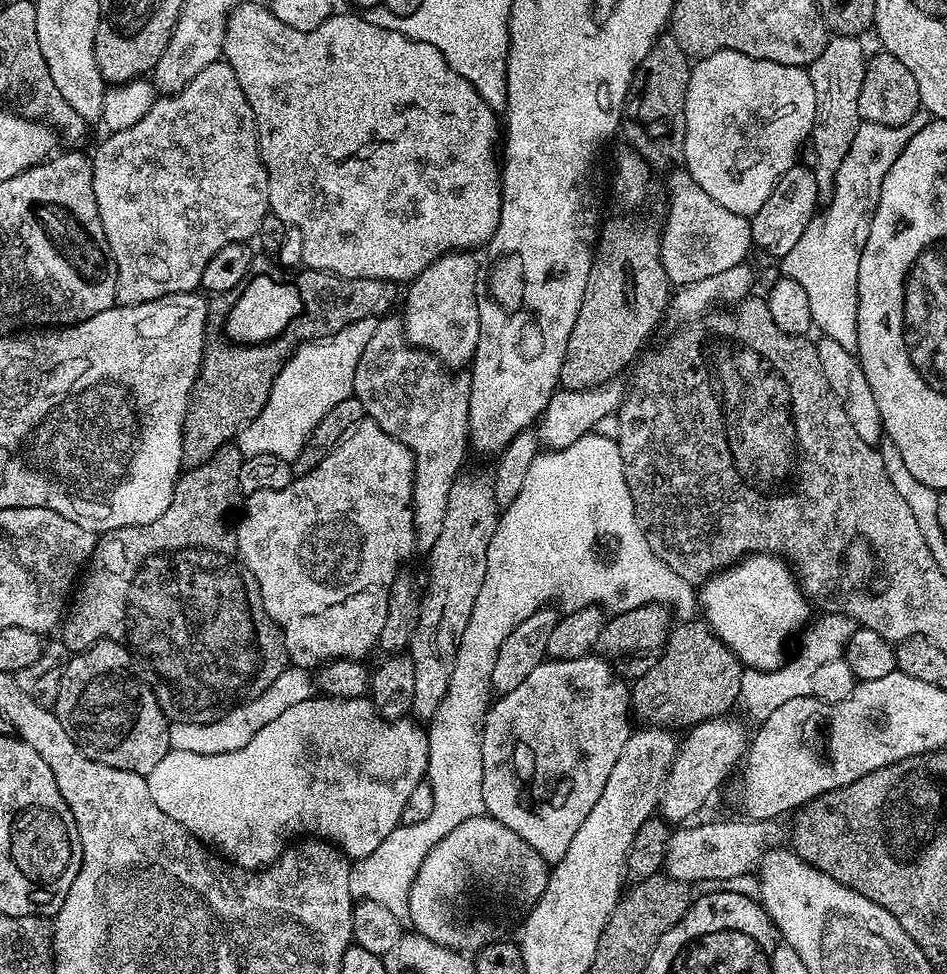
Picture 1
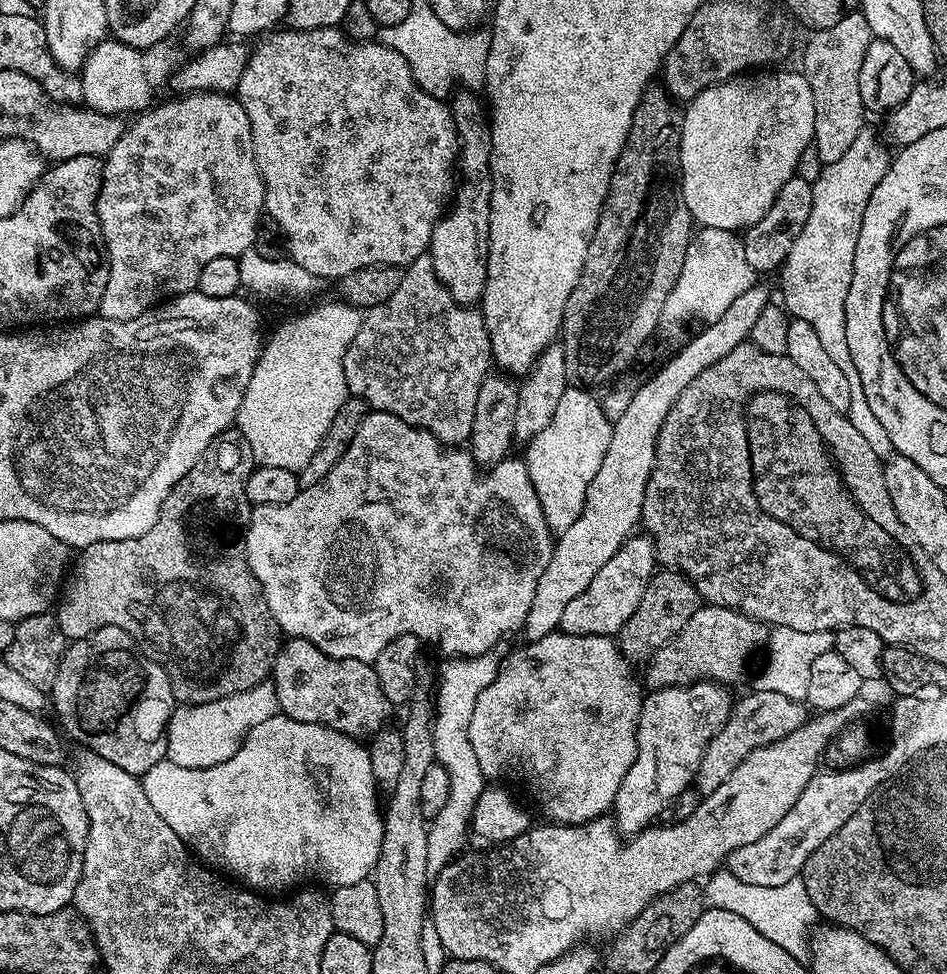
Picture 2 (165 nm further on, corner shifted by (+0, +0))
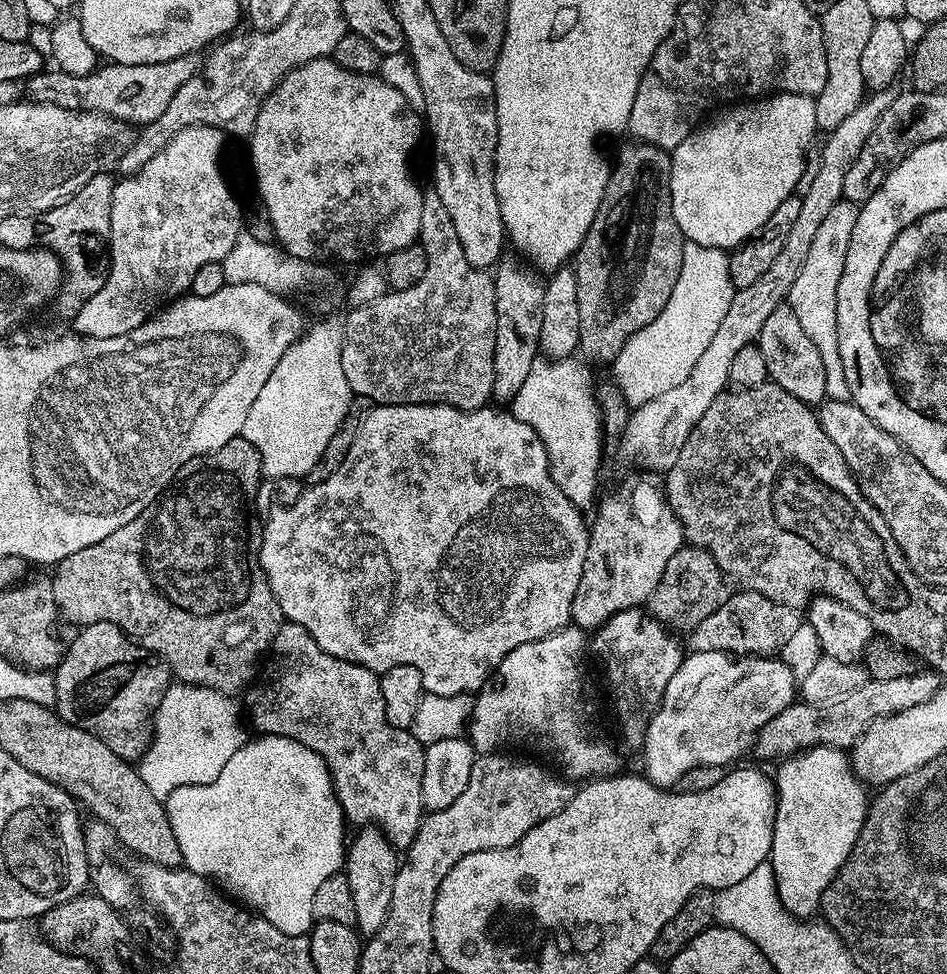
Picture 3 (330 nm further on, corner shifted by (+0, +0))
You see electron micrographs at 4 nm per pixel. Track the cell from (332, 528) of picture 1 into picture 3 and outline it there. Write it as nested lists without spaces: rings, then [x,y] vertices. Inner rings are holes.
[[[382,404],[373,406],[366,413],[364,419],[360,421],[360,429],[346,454],[346,458],[342,458],[338,470],[334,470],[334,474],[330,474],[330,478],[326,478],[317,484],[308,484],[304,493],[298,498],[298,502],[294,502],[285,508],[273,508],[271,512],[267,513],[265,520],[268,521],[264,524],[264,533],[260,536],[258,551],[260,553],[260,565],[270,582],[270,590],[274,590],[274,598],[282,610],[285,621],[302,626],[307,630],[310,638],[314,638],[314,642],[318,642],[318,646],[322,646],[322,650],[326,650],[326,654],[334,654],[334,658],[354,662],[358,666],[377,674],[382,674],[394,666],[414,666],[422,674],[422,682],[427,694],[466,696],[479,692],[492,679],[496,667],[502,662],[502,658],[506,658],[506,654],[510,654],[510,650],[518,650],[518,646],[522,646],[526,642],[546,638],[551,632],[558,632],[562,628],[569,627],[574,594],[578,590],[578,582],[582,578],[582,566],[586,562],[586,550],[588,549],[590,528],[586,520],[584,524],[584,516],[585,513],[576,508],[574,502],[570,502],[570,498],[566,498],[566,494],[562,494],[562,490],[558,490],[558,486],[550,474],[548,455],[546,448],[542,446],[542,438],[538,438],[538,434],[534,434],[534,430],[530,430],[530,426],[526,426],[526,422],[518,422],[518,418],[512,415],[511,411],[497,410],[492,406],[463,412],[449,404]]]

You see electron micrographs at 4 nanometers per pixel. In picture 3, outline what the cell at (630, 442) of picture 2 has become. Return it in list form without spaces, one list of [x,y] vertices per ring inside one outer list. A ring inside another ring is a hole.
[[[895,87],[881,88],[873,91],[854,110],[854,114],[842,122],[842,126],[831,129],[827,133],[828,141],[820,152],[820,165],[816,173],[807,181],[803,189],[800,201],[802,210],[798,210],[798,219],[794,221],[790,234],[786,234],[786,242],[782,242],[782,250],[774,257],[774,263],[762,278],[757,278],[751,286],[737,288],[733,294],[733,301],[722,319],[722,324],[710,338],[710,346],[702,350],[702,358],[694,362],[694,370],[678,386],[670,386],[666,394],[658,394],[658,398],[650,398],[650,402],[642,402],[631,409],[628,424],[619,437],[620,452],[636,464],[637,469],[647,470],[652,474],[664,474],[674,462],[678,462],[678,454],[682,454],[682,446],[686,446],[686,438],[690,436],[690,430],[698,424],[698,418],[706,414],[710,408],[710,402],[718,398],[729,387],[730,365],[734,363],[734,357],[742,346],[753,343],[759,337],[762,326],[766,326],[766,318],[774,314],[779,304],[785,303],[788,298],[790,286],[794,286],[794,278],[802,270],[802,262],[806,262],[806,254],[810,254],[810,242],[814,242],[814,234],[818,234],[818,226],[822,226],[826,214],[834,210],[836,204],[841,203],[844,195],[844,179],[854,166],[854,158],[862,154],[862,146],[866,146],[866,138],[878,126],[878,118],[886,114],[890,102],[898,95]]]

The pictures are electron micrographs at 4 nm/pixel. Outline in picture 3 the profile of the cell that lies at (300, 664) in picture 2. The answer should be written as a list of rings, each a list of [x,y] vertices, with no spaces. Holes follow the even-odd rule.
[[[285,622],[280,625],[266,663],[247,696],[246,712],[252,715],[257,733],[294,738],[326,761],[332,771],[332,787],[336,789],[336,797],[349,825],[379,828],[397,850],[406,850],[412,845],[420,821],[426,815],[422,802],[425,745],[419,744],[411,731],[395,728],[386,718],[377,673],[354,662],[334,658],[334,654],[326,654],[326,650],[322,650],[322,646],[318,646],[302,626]]]

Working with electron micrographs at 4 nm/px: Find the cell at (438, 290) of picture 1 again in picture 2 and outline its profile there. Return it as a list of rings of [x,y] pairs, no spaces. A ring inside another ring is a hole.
[[[460,90],[450,100],[458,141],[459,180],[455,185],[450,207],[432,228],[430,241],[430,255],[438,278],[450,290],[450,294],[457,302],[469,306],[479,301],[488,277],[488,235],[492,197],[490,116],[482,100],[480,105],[480,100],[476,96],[479,95],[475,91]]]

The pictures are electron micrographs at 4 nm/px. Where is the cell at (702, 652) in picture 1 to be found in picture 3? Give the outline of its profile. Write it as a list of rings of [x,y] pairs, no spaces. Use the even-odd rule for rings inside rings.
[[[736,590],[710,618],[702,618],[687,637],[687,647],[694,652],[726,652],[729,656],[771,656],[783,653],[786,642],[802,622],[799,611],[775,604],[757,592]]]

